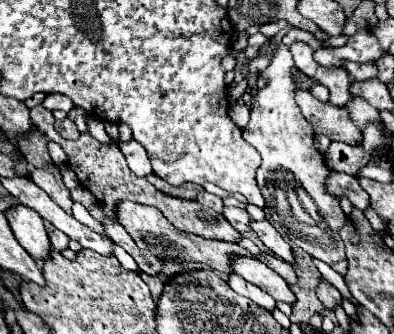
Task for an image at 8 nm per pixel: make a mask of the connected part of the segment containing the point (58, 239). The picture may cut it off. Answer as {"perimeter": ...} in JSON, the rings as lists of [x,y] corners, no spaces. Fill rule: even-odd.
{"perimeter":[[[44,221],[44,225],[49,236],[49,241],[51,241],[51,245],[53,245],[53,249],[57,249],[57,251],[67,249],[69,237],[67,237],[63,231],[59,231],[59,229],[53,227],[48,221]]]}

